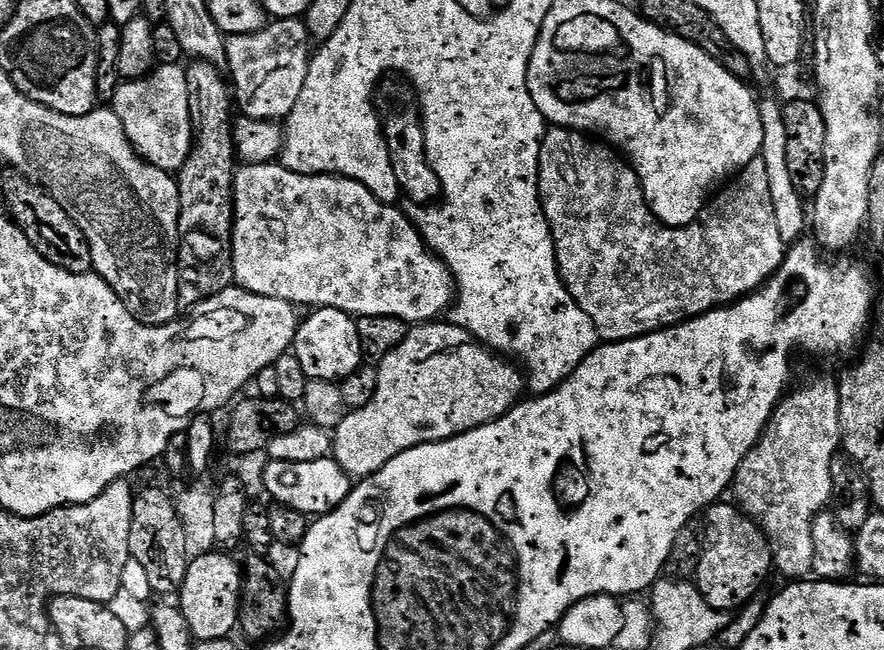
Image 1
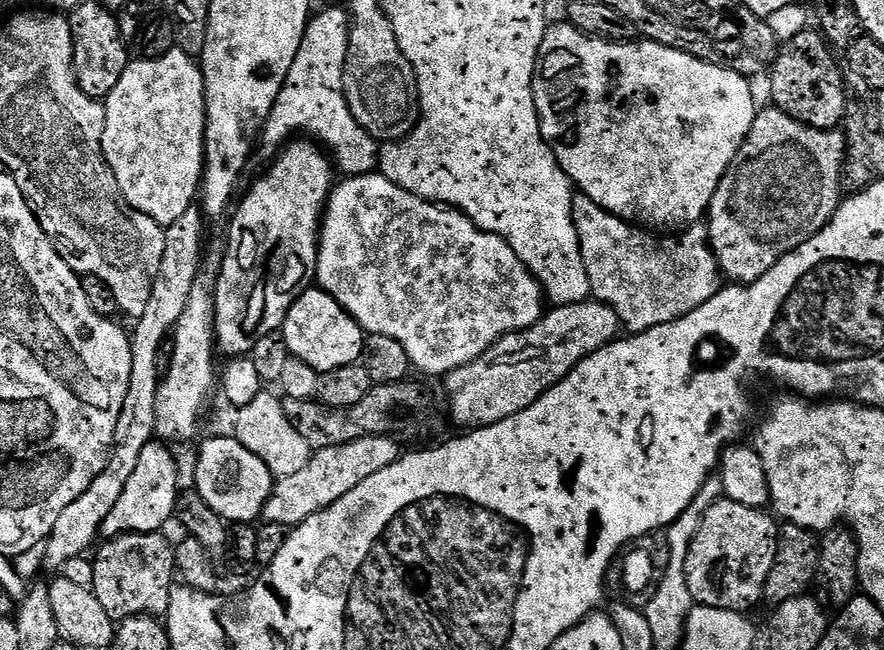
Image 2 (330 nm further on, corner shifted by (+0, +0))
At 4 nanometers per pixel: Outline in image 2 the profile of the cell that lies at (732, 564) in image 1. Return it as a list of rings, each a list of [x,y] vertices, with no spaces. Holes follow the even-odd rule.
[[[727,498],[719,499],[705,510],[686,554],[686,583],[693,601],[705,608],[733,610],[748,610],[751,604],[759,605],[764,583],[776,561],[779,541],[780,528],[767,511]]]

